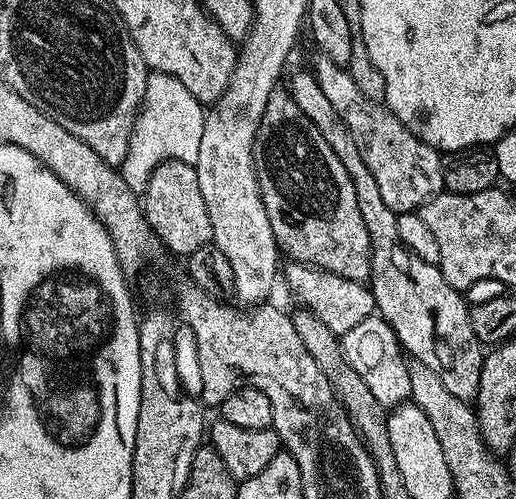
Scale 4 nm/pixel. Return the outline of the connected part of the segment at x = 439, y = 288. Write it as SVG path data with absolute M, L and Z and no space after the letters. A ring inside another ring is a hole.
M306 69L300 71L299 74L292 75L288 93L296 100L302 117L306 119L307 123L320 128L320 136L324 136L324 140L328 140L328 148L332 148L332 152L336 152L336 160L340 160L340 164L344 164L344 172L348 172L348 176L356 188L356 204L360 204L360 216L364 220L364 228L368 228L370 259L372 260L368 285L374 297L375 311L381 314L382 319L396 332L398 343L402 346L403 351L414 362L422 362L428 368L432 368L432 372L436 372L436 376L440 376L440 384L444 384L444 388L448 388L448 392L452 392L452 396L463 400L477 399L484 347L479 342L476 332L472 332L470 306L463 291L452 288L452 284L448 284L448 280L444 280L444 276L437 266L420 260L420 256L416 256L402 243L396 232L398 215L392 208L388 208L388 204L384 204L384 200L380 196L380 188L377 186L372 172L368 172L368 164L364 164L364 156L360 156L360 148L356 148L356 140L352 140L352 132L348 132L348 124L344 124L344 120L340 120L340 116L336 116L336 108L332 108L332 103L324 96L313 73Z

